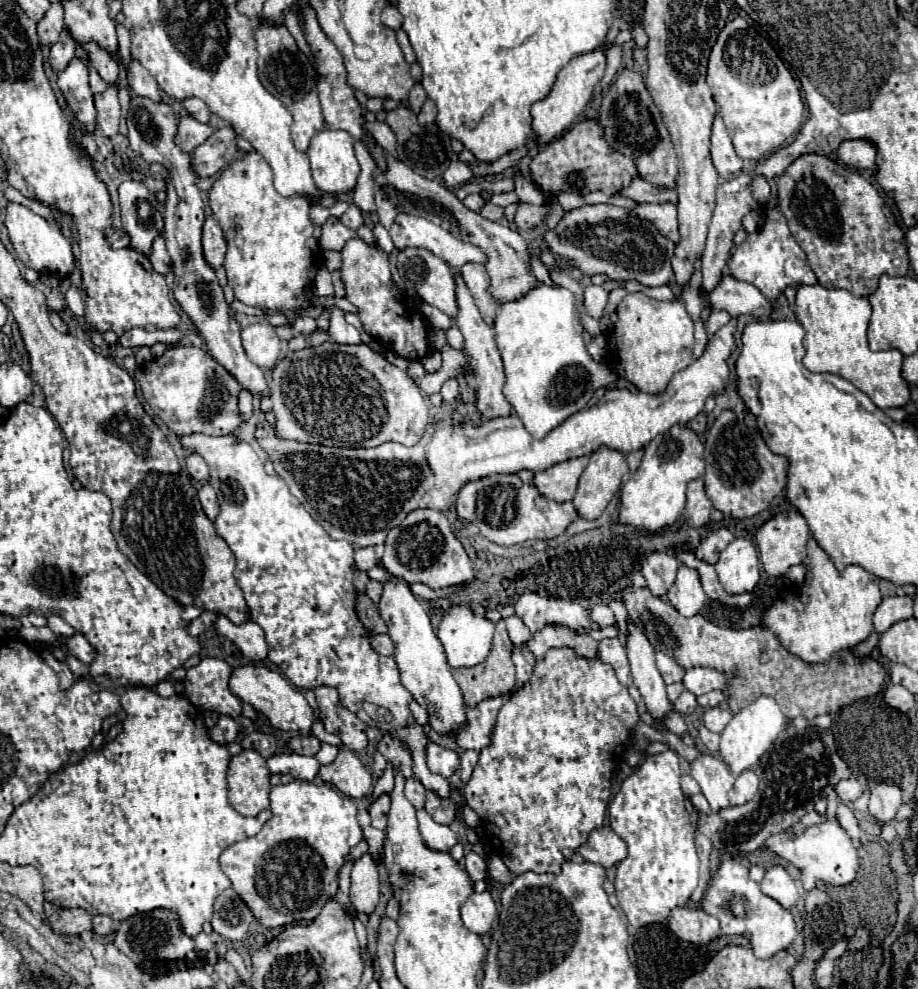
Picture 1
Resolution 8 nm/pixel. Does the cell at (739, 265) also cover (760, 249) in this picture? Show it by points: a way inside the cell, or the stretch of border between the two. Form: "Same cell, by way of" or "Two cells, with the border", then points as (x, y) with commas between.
Same cell, by way of (742, 269)

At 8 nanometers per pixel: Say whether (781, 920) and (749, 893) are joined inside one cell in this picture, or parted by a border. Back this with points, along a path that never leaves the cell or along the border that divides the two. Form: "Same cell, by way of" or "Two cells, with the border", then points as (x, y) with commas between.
Same cell, by way of (760, 912)

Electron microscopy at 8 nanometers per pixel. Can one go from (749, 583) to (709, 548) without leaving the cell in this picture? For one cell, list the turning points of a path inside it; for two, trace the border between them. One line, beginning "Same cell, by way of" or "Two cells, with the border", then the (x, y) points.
Two cells, with the border (714, 566), (718, 562), (718, 559), (720, 558), (720, 553), (724, 551), (724, 549), (735, 538)

